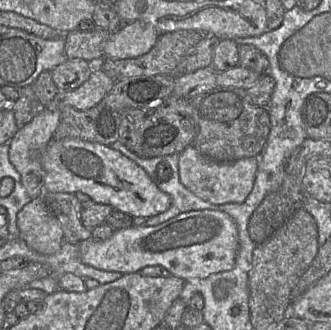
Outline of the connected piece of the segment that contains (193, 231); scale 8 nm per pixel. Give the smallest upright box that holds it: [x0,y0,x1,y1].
[79,210,238,281]

